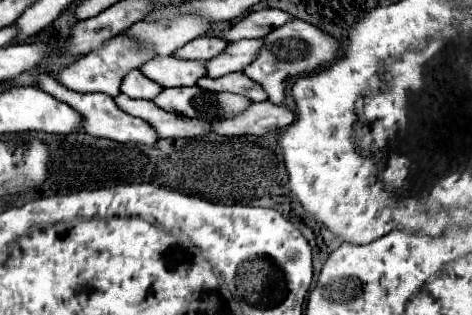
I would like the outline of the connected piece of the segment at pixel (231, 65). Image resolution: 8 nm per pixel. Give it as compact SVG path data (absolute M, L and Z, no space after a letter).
M261 40L229 42L227 48L221 54L217 54L217 58L211 58L209 62L205 62L207 76L209 78L219 78L223 74L243 70L257 56L261 44L263 44Z

